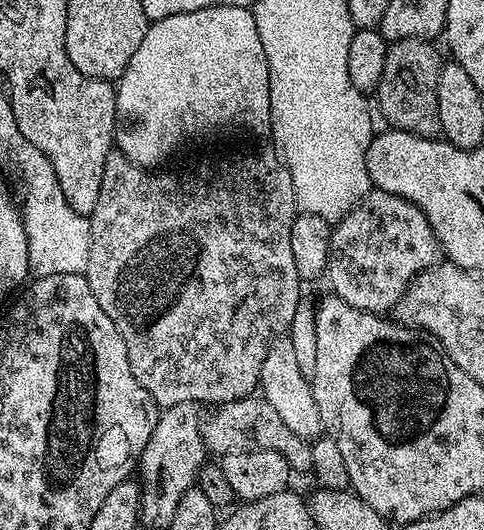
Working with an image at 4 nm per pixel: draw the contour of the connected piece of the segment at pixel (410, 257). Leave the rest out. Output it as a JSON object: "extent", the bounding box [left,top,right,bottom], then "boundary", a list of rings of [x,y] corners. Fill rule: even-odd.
{"extent":[328,188,440,313],"boundary":[[[374,188],[343,220],[333,225],[330,233],[330,266],[328,281],[333,295],[339,296],[348,306],[365,312],[389,313],[400,302],[408,286],[424,270],[439,263],[440,245],[428,218],[412,202],[396,194]]]}

